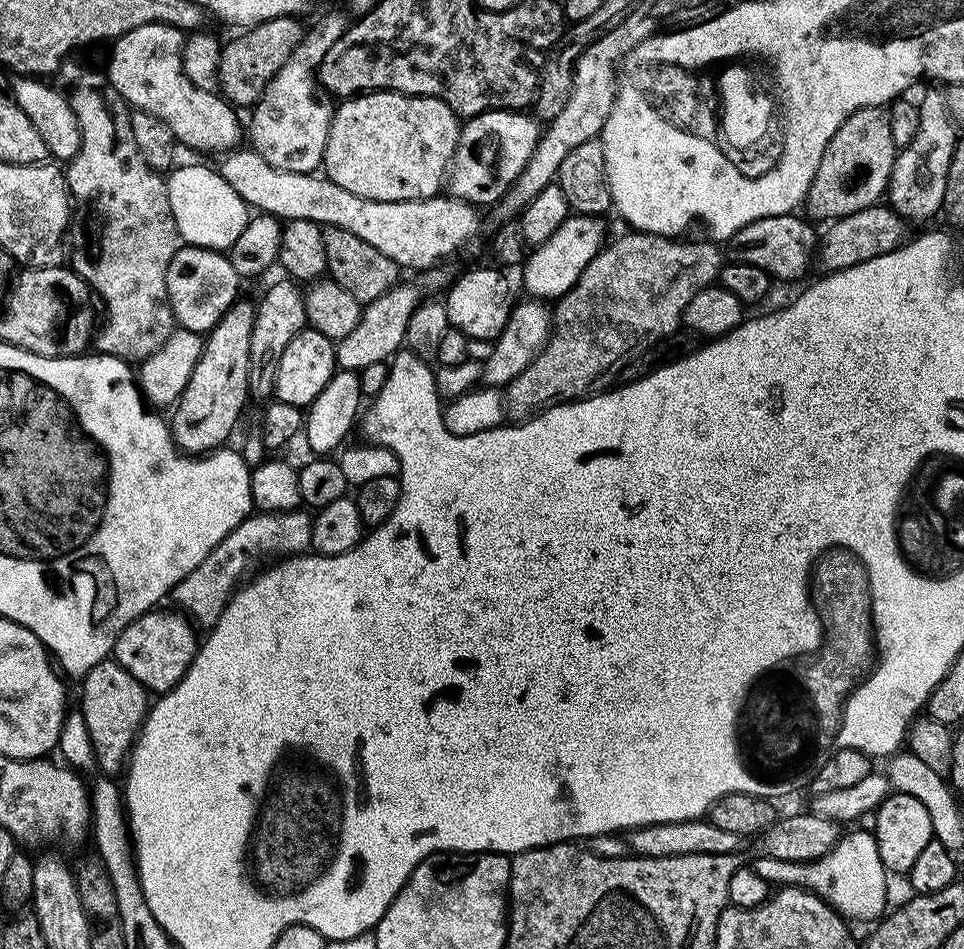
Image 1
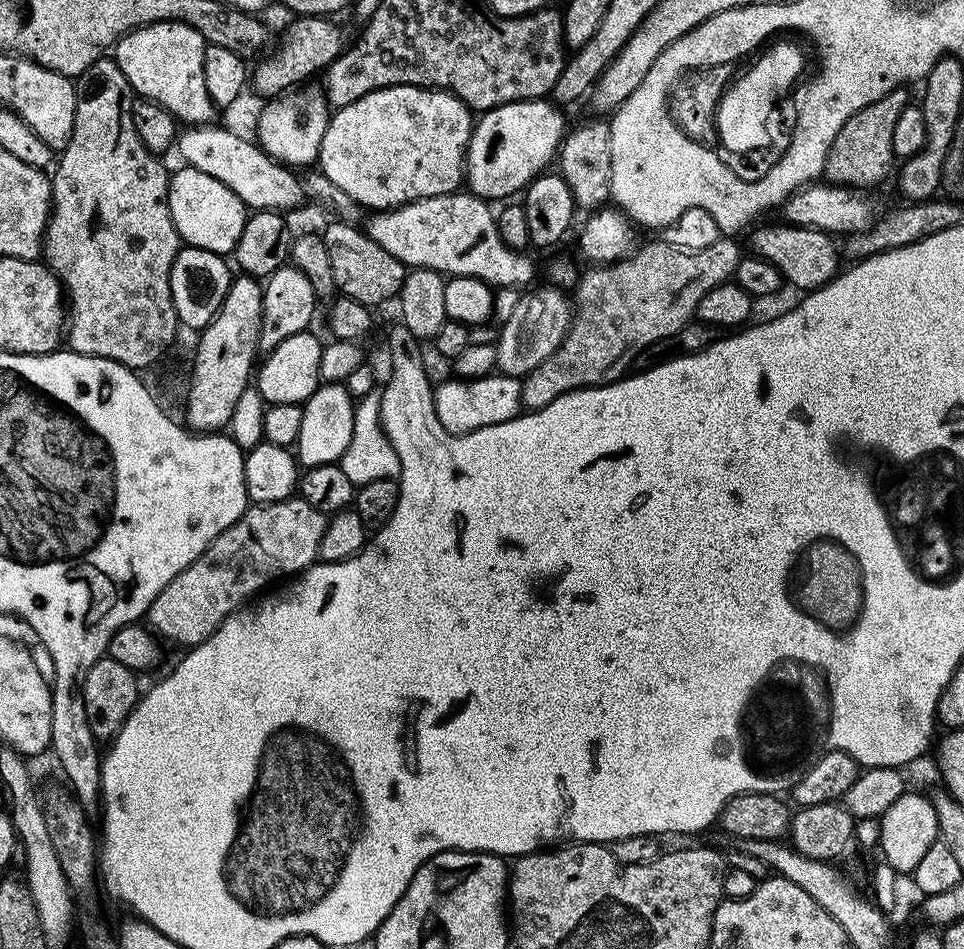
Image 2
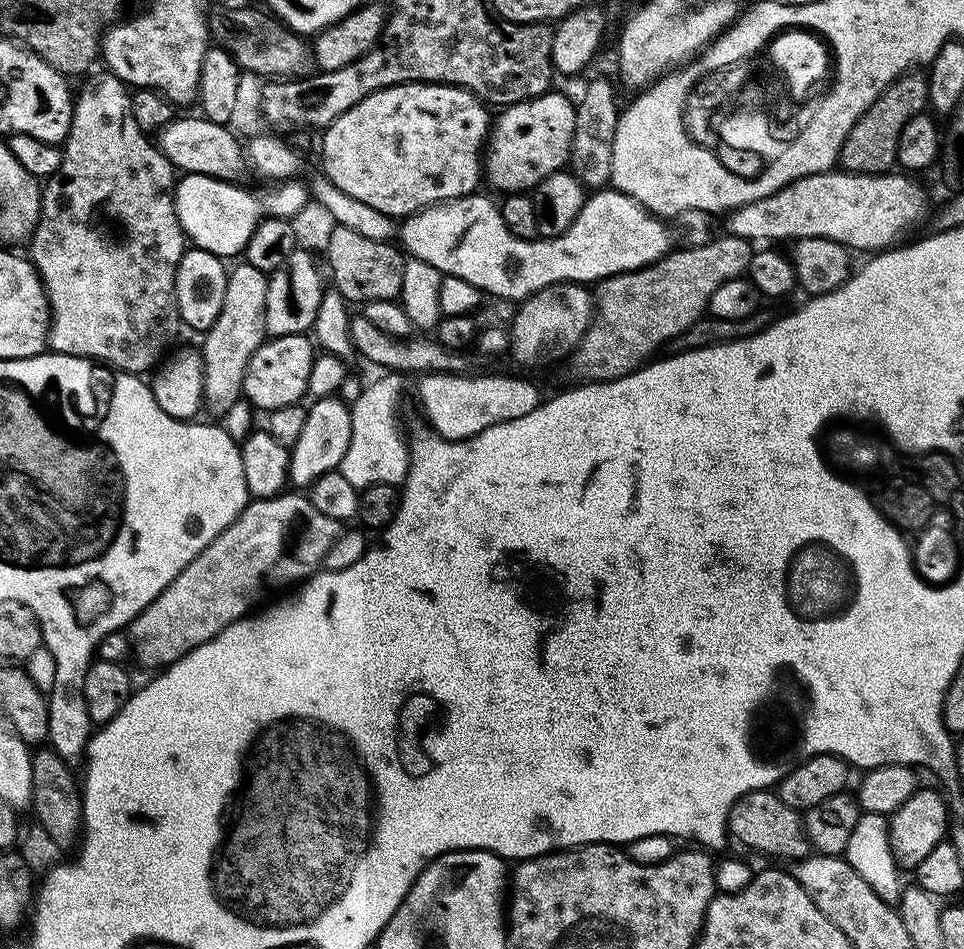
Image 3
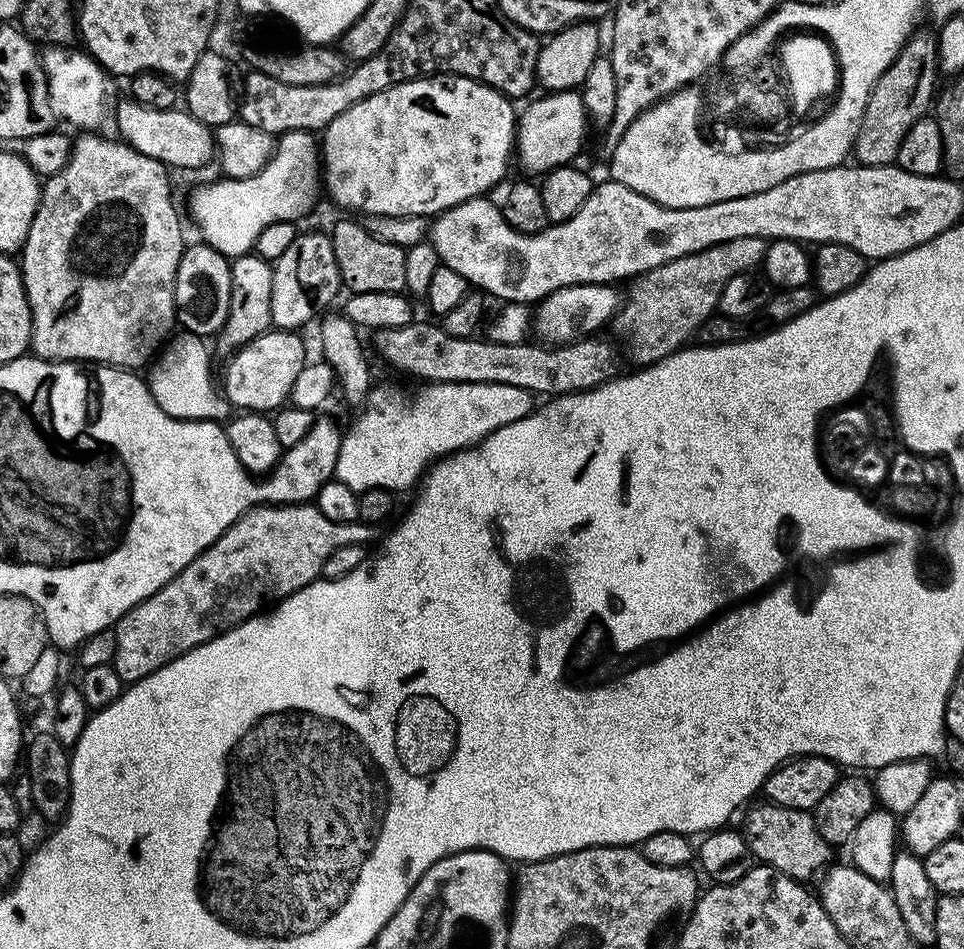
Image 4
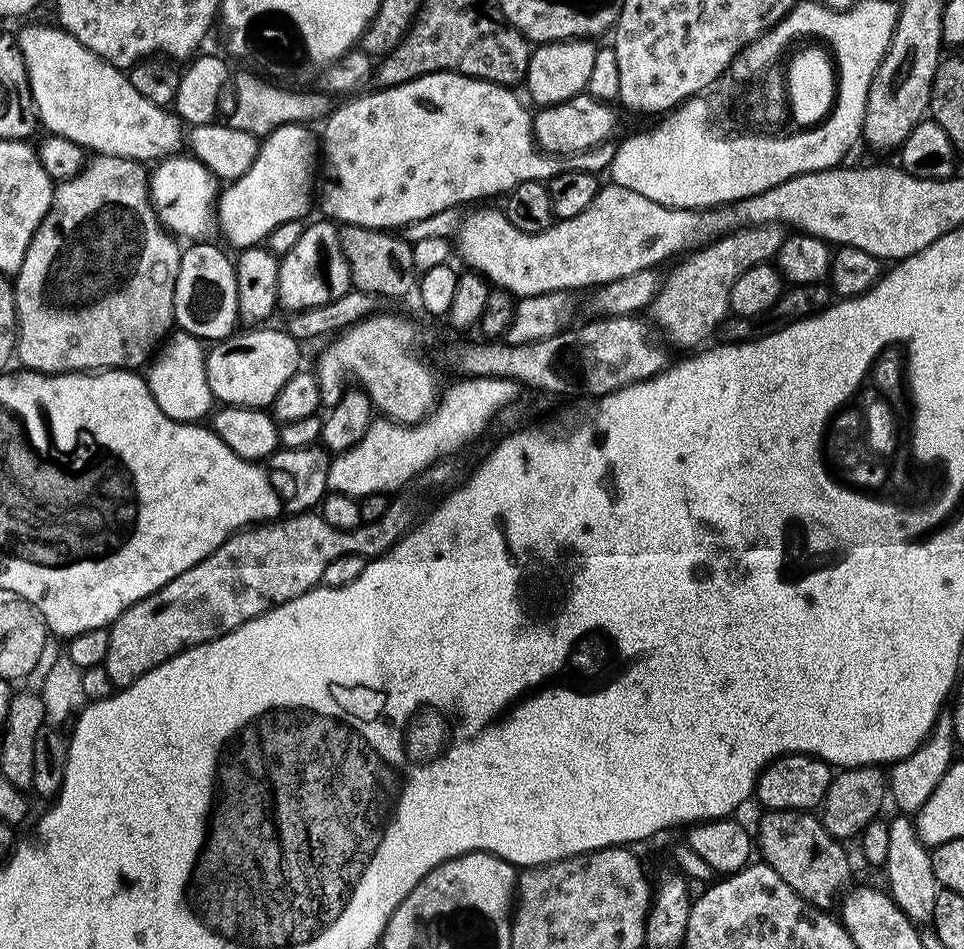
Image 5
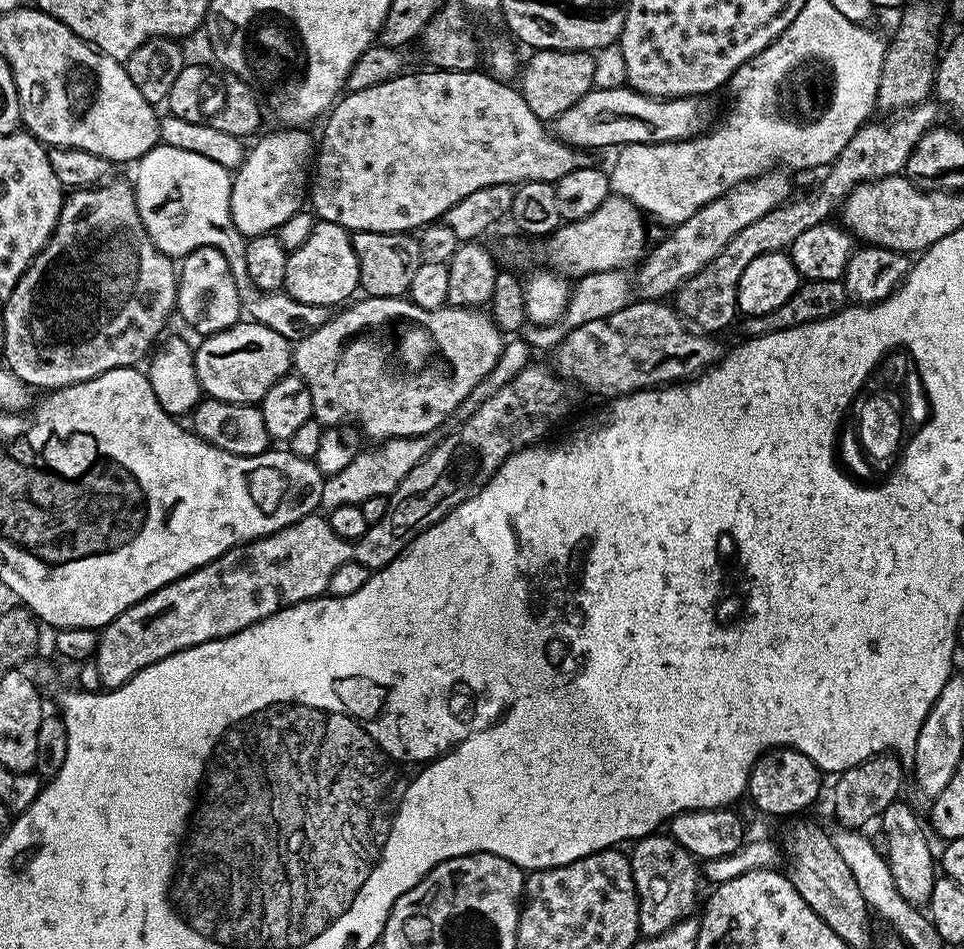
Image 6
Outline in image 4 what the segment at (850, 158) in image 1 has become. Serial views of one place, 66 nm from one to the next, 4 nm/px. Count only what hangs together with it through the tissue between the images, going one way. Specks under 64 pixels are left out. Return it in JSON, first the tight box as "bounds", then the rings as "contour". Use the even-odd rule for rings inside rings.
{"bounds":[856,35,938,166],"contour":[[[931,35],[909,36],[898,58],[894,58],[894,62],[882,74],[882,78],[878,78],[866,102],[866,110],[860,119],[860,132],[856,136],[856,164],[886,166],[896,163],[898,146],[902,146],[906,130],[910,130],[910,126],[914,126],[914,122],[918,122],[923,116],[929,115],[933,107],[934,97],[938,92],[936,76],[938,77],[938,65],[935,39]]]}

